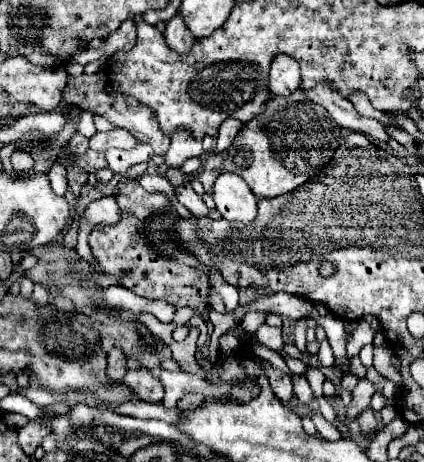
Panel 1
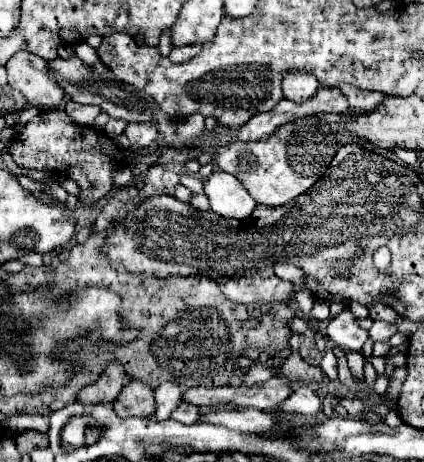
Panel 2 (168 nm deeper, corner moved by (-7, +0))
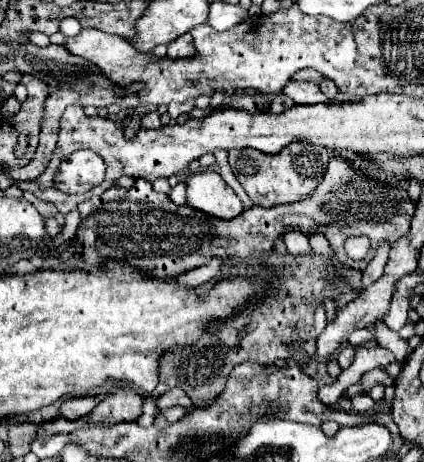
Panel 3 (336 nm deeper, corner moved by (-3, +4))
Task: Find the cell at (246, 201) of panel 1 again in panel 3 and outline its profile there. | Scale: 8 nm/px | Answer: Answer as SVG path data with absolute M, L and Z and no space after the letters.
M203 170L187 178L187 202L191 208L223 220L243 212L241 200L215 170Z

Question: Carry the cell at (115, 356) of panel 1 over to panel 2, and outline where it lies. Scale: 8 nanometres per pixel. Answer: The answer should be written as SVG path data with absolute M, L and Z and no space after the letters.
M111 362L95 384L85 386L77 394L77 402L81 402L81 404L109 404L109 402L113 402L123 388L123 378L125 378L123 366L117 362Z

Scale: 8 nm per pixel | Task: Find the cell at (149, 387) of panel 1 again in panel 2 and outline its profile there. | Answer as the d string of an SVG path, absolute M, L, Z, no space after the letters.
M131 380L113 400L111 406L115 414L119 414L119 418L131 418L131 416L149 418L155 414L153 390L141 380Z

